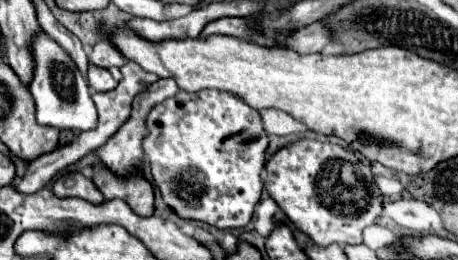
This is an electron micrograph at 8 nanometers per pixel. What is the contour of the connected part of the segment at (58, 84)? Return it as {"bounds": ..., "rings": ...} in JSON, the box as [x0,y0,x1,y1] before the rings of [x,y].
{"bounds":[30,30,96,130],"rings":[[[40,30],[30,44],[34,60],[34,76],[30,82],[30,92],[36,102],[36,120],[44,126],[54,126],[58,130],[90,130],[96,126],[96,108],[88,92],[88,84],[80,74],[78,66],[70,54],[54,42],[44,30]]]}

